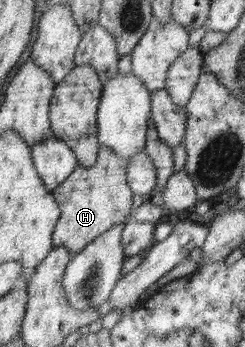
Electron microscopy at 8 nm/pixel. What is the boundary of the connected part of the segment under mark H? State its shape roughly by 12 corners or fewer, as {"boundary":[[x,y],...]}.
{"boundary":[[100,144],[52,195],[52,245],[79,253],[131,219],[128,162]]}

